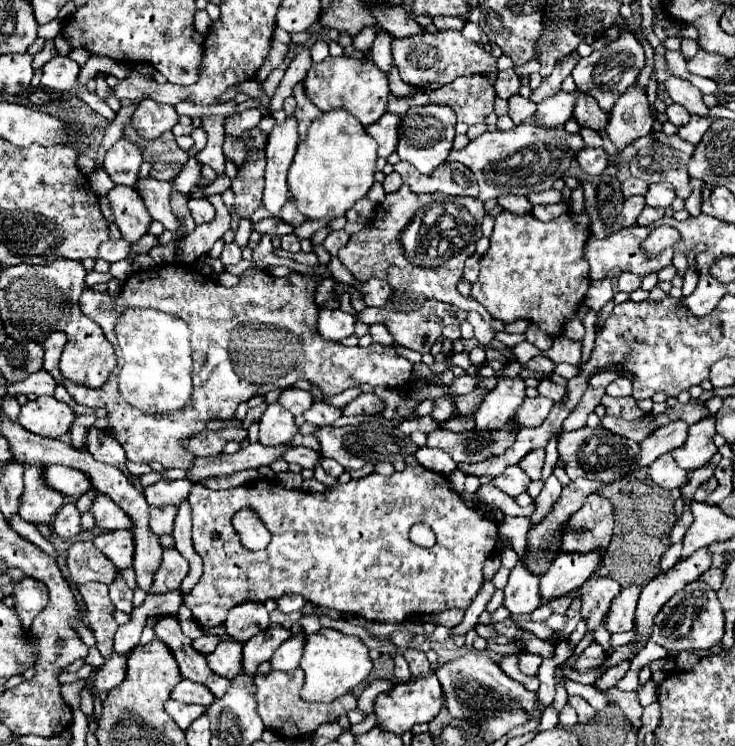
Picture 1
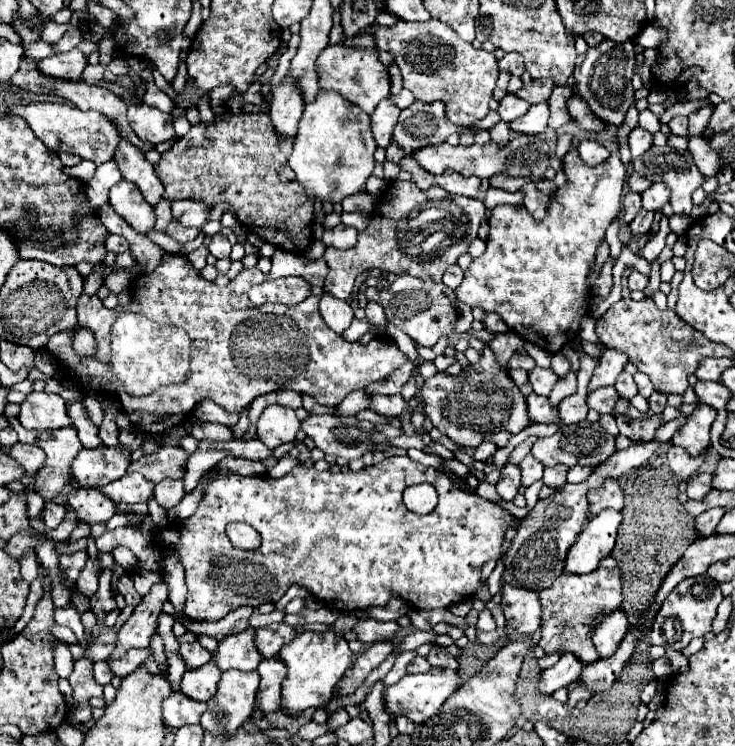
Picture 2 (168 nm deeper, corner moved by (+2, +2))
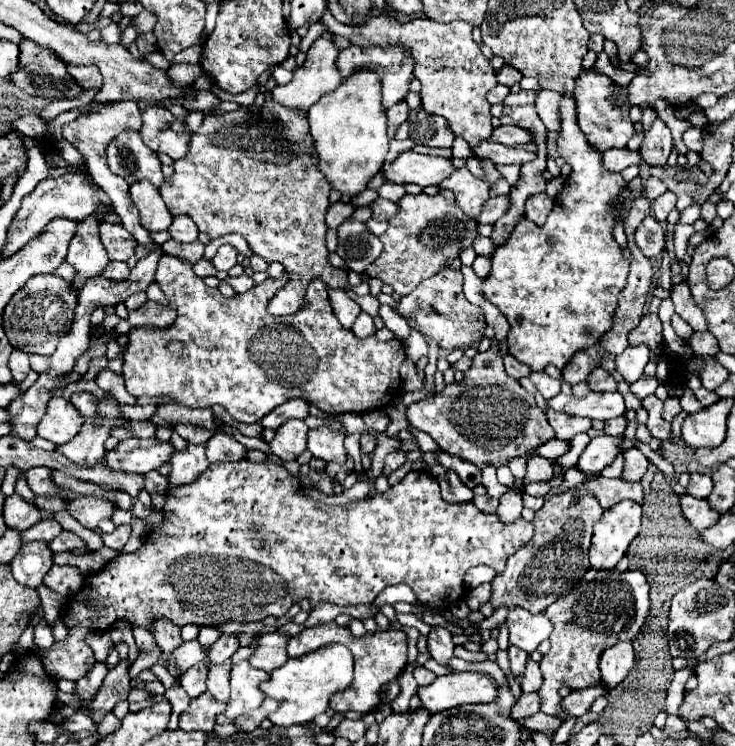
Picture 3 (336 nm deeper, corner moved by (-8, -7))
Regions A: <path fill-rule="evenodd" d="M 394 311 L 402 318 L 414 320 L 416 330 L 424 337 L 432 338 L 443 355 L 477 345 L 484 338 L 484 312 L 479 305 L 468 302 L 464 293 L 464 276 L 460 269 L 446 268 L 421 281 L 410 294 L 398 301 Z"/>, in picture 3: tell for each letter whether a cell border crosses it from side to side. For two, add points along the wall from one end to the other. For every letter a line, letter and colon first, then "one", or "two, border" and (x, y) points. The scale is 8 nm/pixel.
A: one

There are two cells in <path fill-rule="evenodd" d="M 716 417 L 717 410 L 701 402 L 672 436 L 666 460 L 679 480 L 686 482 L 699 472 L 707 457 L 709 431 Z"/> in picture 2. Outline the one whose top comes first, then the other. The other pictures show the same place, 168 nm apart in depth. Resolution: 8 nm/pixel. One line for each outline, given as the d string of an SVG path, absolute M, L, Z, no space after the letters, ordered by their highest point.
M697 405L688 415L683 427L675 431L671 444L687 450L689 455L697 457L706 452L710 444L709 431L717 417L717 410L710 405Z
M671 445L667 452L667 462L670 466L670 471L682 481L689 480L690 477L699 472L701 464L705 461L707 453L703 452L697 457L693 457L687 453L686 449Z

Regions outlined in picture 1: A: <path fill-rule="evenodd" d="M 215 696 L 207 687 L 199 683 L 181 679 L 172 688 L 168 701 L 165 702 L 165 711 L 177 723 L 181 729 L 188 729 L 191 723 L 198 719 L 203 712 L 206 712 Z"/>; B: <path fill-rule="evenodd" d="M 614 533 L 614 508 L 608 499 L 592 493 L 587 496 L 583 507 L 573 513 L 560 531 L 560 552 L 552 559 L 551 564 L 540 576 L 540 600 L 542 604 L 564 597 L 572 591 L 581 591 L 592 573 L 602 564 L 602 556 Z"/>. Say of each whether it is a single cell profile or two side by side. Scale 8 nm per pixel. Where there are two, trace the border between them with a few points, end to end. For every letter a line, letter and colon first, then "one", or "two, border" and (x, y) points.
A: two, border (170, 698), (188, 703), (203, 704), (206, 707)
B: two, border (560, 552), (585, 553), (593, 550), (601, 556)

